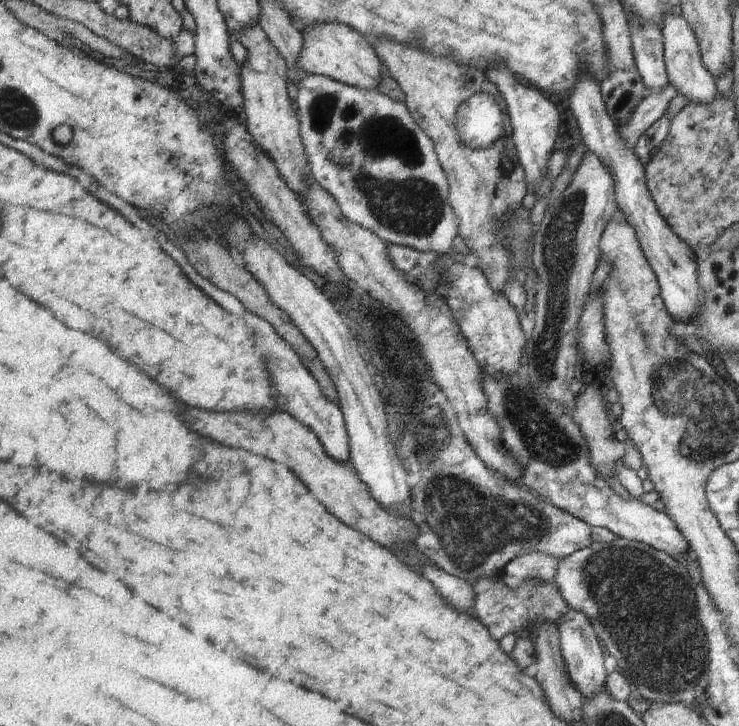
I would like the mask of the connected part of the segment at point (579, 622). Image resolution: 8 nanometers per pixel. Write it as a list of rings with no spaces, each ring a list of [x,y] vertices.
[[[569,608],[553,626],[559,632],[559,648],[561,648],[561,656],[565,660],[569,678],[577,686],[581,696],[589,700],[597,696],[601,690],[609,690],[609,676],[605,674],[605,668],[603,668],[603,646],[597,638],[597,632],[591,620],[583,612]]]

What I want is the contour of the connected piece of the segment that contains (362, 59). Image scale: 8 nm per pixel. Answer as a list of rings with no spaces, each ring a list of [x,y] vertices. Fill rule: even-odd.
[[[321,24],[309,30],[303,30],[303,34],[305,34],[305,48],[301,52],[299,62],[305,72],[317,74],[317,76],[329,76],[337,82],[349,84],[363,92],[379,92],[383,70],[387,66],[375,54],[373,46],[369,46],[367,38],[363,38],[357,30],[345,24]]]

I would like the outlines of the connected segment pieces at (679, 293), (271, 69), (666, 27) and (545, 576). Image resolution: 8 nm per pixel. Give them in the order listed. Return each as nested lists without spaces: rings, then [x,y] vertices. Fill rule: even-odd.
[[[583,76],[581,80],[577,80],[577,88],[573,88],[573,92],[571,92],[569,110],[575,118],[577,136],[581,136],[585,150],[593,152],[601,160],[601,164],[607,168],[609,176],[613,178],[617,208],[619,208],[619,212],[623,212],[625,222],[633,228],[633,232],[637,236],[641,252],[657,278],[659,296],[661,296],[669,316],[687,324],[691,320],[691,314],[693,312],[697,314],[697,310],[703,302],[701,290],[697,288],[697,276],[695,276],[697,270],[693,264],[693,252],[675,232],[671,232],[671,228],[665,224],[665,218],[659,214],[657,206],[653,204],[647,184],[645,184],[647,182],[645,166],[643,166],[641,158],[635,154],[635,150],[629,148],[621,140],[615,122],[607,116],[607,108],[601,100],[599,84],[593,78]]]
[[[257,24],[241,36],[233,36],[249,48],[249,62],[243,66],[243,92],[245,92],[245,114],[247,130],[253,138],[265,148],[265,152],[275,160],[283,180],[293,188],[301,200],[305,200],[311,188],[311,160],[305,152],[305,140],[301,136],[301,114],[295,106],[295,100],[289,98],[289,64],[281,54],[281,48],[269,38],[265,28]]]
[[[665,8],[663,20],[661,20],[661,36],[663,36],[663,58],[665,58],[669,84],[677,88],[677,94],[683,94],[687,100],[695,104],[711,104],[717,96],[715,78],[707,72],[707,68],[701,62],[699,48],[689,24],[683,18],[671,18],[669,8]]]
[[[527,552],[515,560],[511,560],[503,568],[503,582],[517,590],[519,584],[523,584],[527,578],[535,578],[541,582],[555,582],[555,572],[559,568],[559,562],[563,558],[555,558],[543,552]]]

